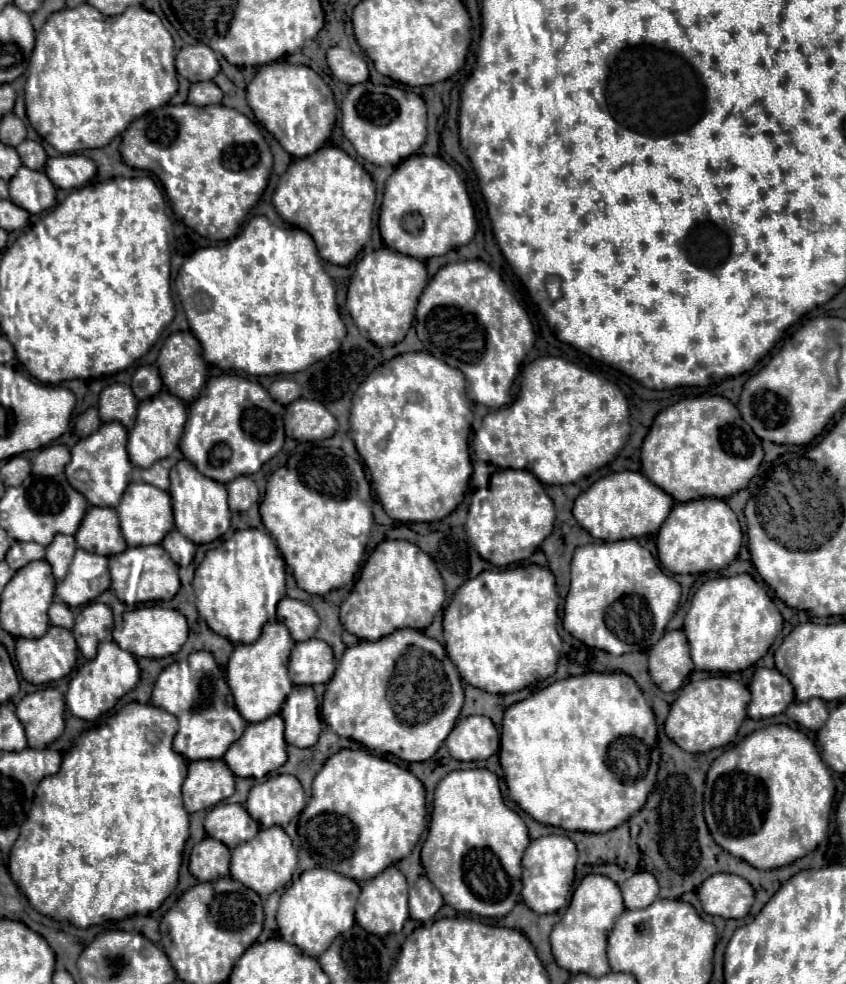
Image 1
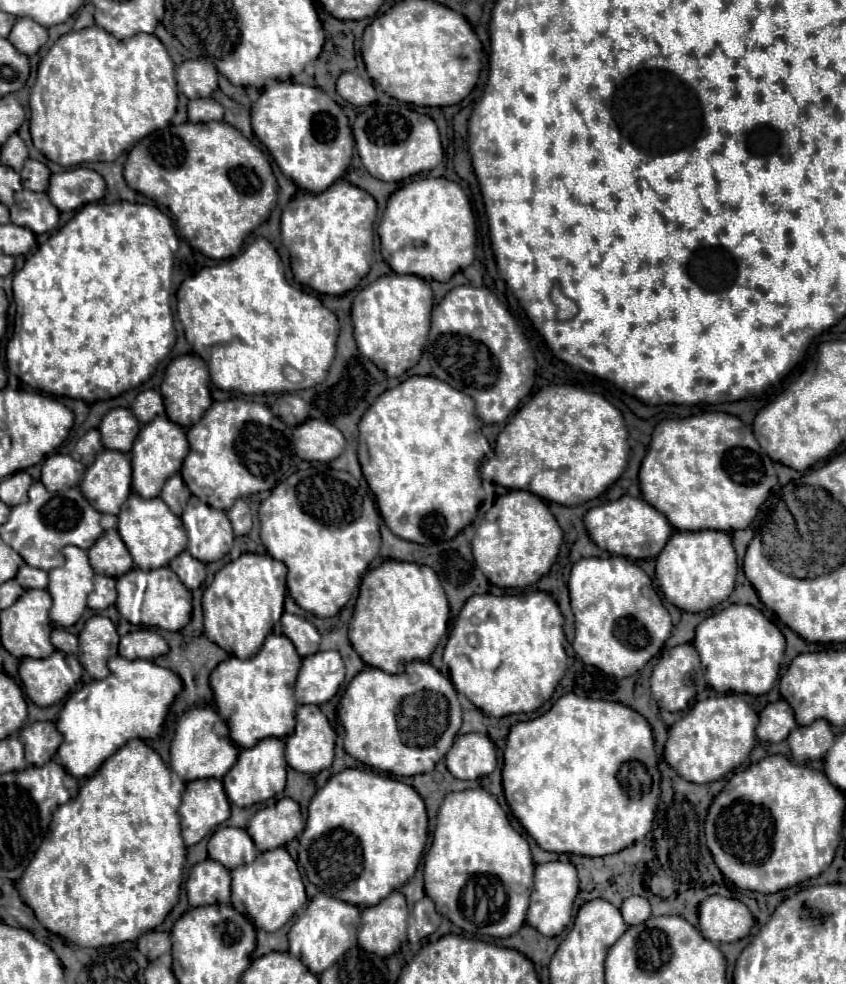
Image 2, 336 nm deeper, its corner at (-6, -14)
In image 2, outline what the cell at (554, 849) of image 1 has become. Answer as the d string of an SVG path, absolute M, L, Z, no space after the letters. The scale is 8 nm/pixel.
M552 861L552 863L536 865L534 889L530 895L526 923L536 927L542 935L560 935L572 919L572 903L576 895L578 895L578 875L576 875L576 867L570 861Z

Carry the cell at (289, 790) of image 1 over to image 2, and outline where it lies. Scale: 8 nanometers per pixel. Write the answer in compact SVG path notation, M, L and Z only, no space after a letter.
M282 797L272 807L260 809L248 823L248 833L254 839L258 851L270 851L290 843L304 829L304 817L300 805Z

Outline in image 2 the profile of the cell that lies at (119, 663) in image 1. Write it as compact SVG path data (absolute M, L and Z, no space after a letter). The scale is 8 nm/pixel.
M114 657L108 661L110 675L100 681L86 683L80 691L72 693L56 721L64 741L58 749L58 759L74 777L90 777L98 767L118 751L128 739L158 737L174 695L180 691L182 681L170 669L152 661Z

